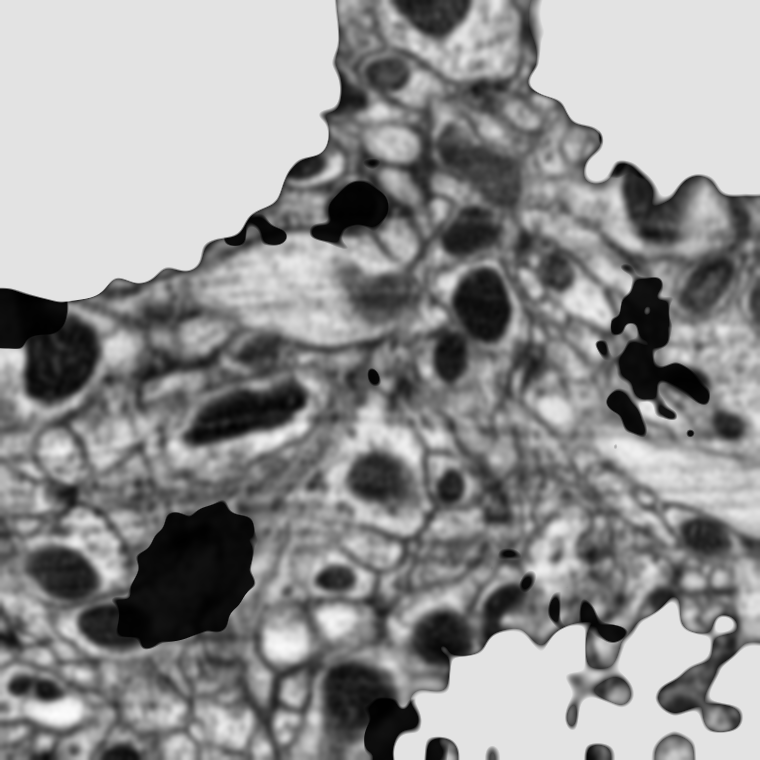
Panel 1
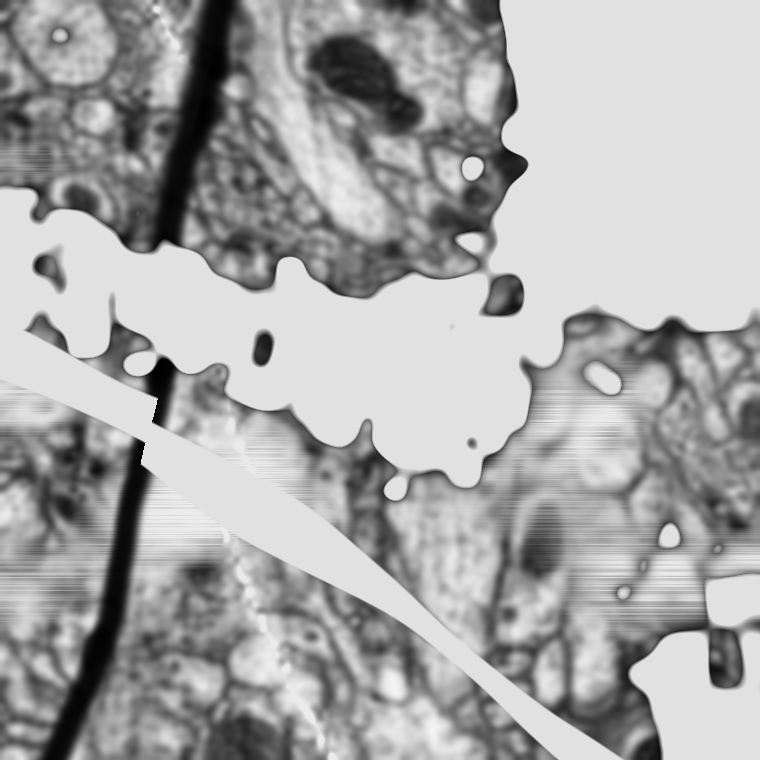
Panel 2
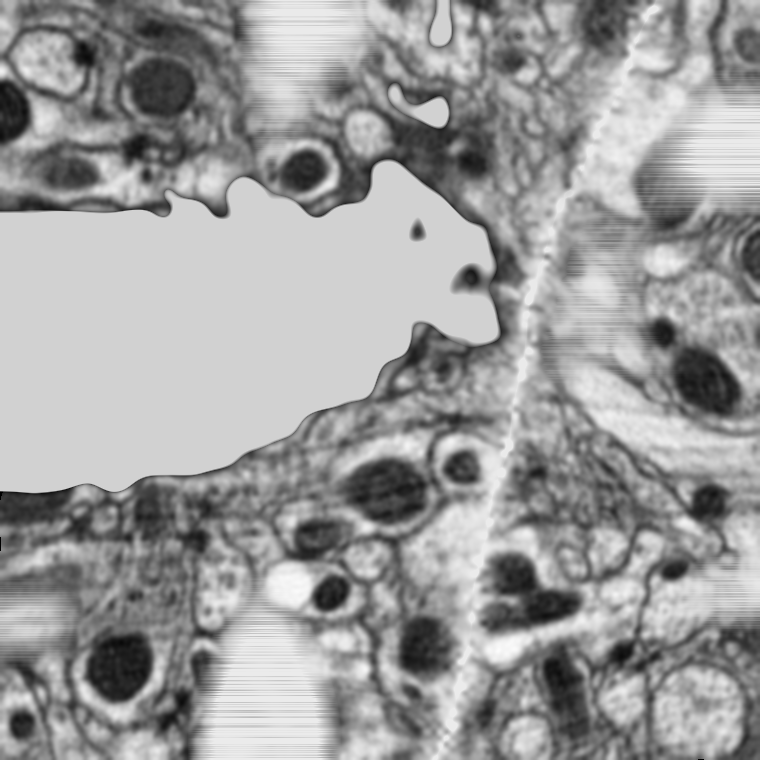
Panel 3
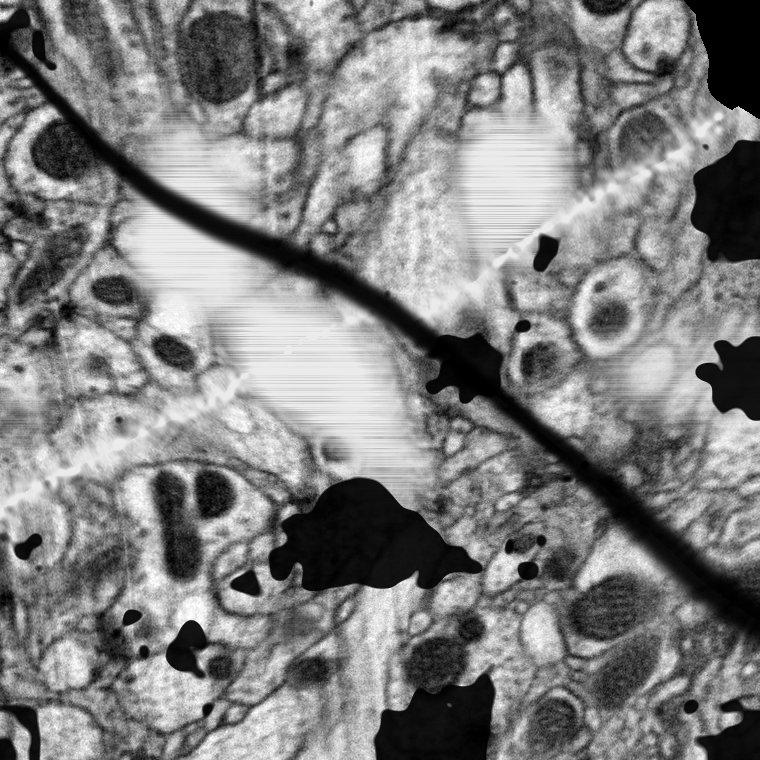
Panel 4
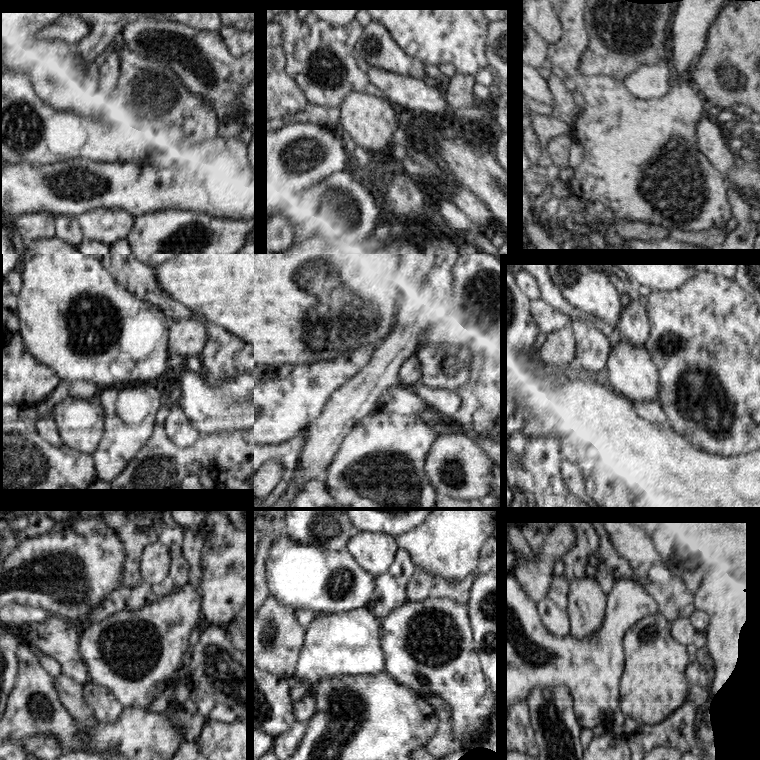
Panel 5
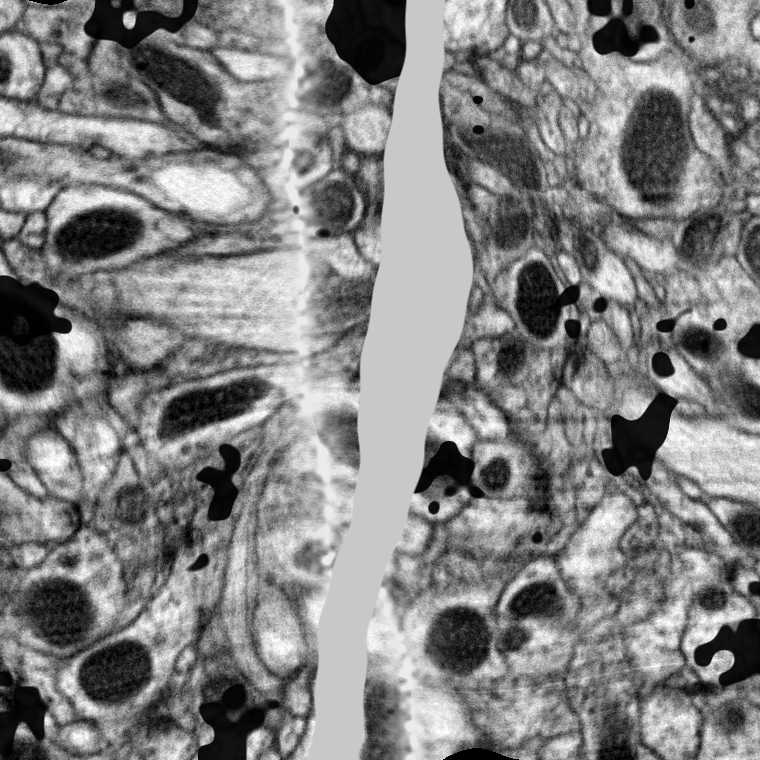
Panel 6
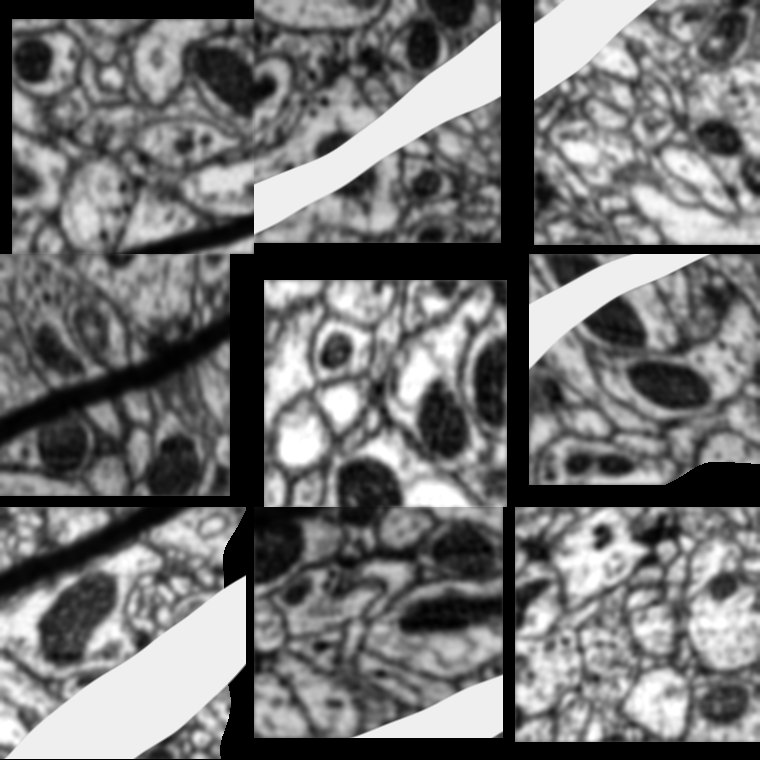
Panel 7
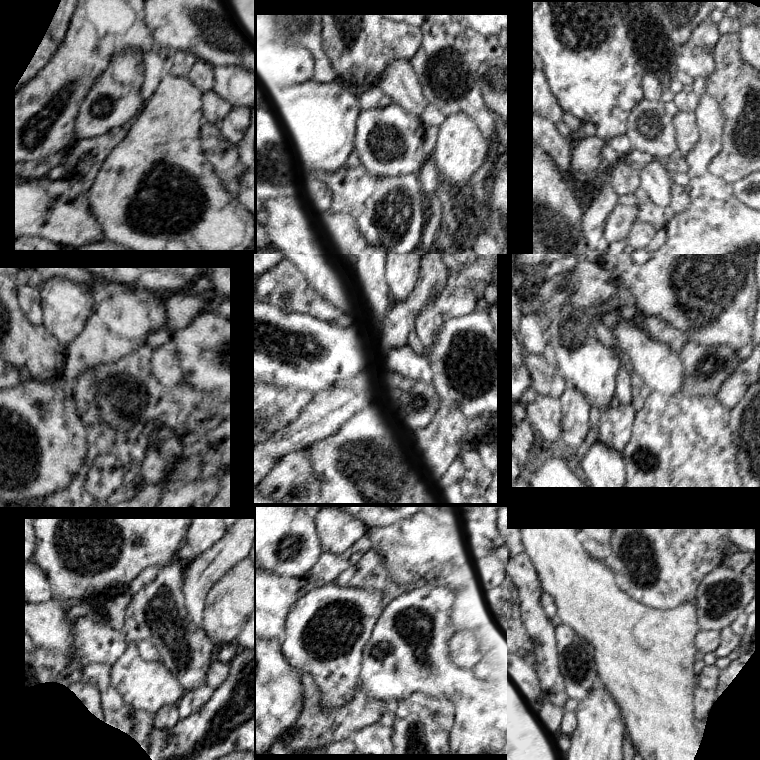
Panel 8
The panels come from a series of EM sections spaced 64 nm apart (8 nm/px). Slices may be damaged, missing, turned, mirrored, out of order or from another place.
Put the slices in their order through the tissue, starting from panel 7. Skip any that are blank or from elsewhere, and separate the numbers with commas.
7, 1, 6, 8, 5, 3, 4, 2

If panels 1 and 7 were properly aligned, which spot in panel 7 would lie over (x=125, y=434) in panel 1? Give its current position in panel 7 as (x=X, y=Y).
(x=327, y=610)

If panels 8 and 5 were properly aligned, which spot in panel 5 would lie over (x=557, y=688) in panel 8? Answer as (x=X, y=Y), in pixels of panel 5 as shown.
(x=677, y=596)

